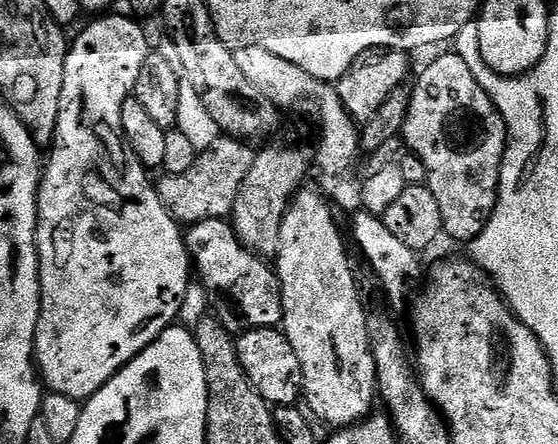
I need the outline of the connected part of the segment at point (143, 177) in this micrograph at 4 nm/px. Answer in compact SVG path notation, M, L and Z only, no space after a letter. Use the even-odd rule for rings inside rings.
M100 16L97 22L92 22L80 35L75 39L71 39L68 47L68 55L66 56L66 76L64 77L64 84L62 90L62 104L60 105L60 115L58 116L58 124L56 125L56 137L54 139L54 145L51 147L50 153L52 153L52 159L47 159L46 165L42 170L42 177L40 179L40 195L36 203L38 204L38 216L36 217L36 247L38 248L38 256L40 257L40 315L38 316L38 328L36 329L36 348L34 351L34 361L38 367L39 377L42 379L43 385L47 387L51 393L61 394L62 396L70 396L74 401L83 403L85 400L93 398L102 387L109 382L115 376L125 364L130 360L134 360L140 355L151 342L158 337L160 333L167 328L167 326L173 325L179 319L180 309L182 308L183 298L186 296L187 288L190 283L190 276L188 276L188 270L190 274L190 259L188 257L188 244L185 235L182 233L181 223L177 222L172 217L172 213L168 211L162 204L160 199L159 189L148 179L149 171L145 166L140 163L135 156L130 156L129 147L126 145L126 139L124 137L124 129L122 128L122 104L128 97L135 91L136 81L138 76L142 72L142 68L148 63L148 55L150 53L150 47L148 47L148 38L144 35L144 30L139 26L139 21L133 20L131 22L128 18L104 18L108 16ZM148 226L160 226L160 246L156 242L152 242L152 238L148 235Z

